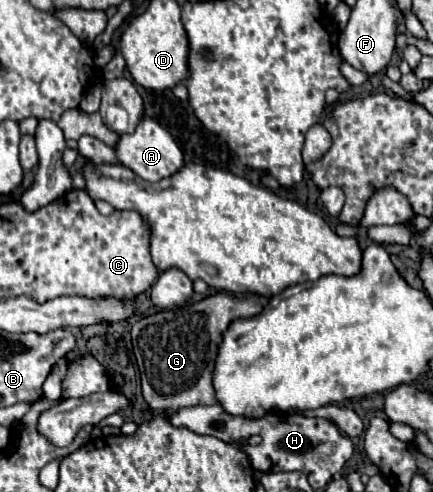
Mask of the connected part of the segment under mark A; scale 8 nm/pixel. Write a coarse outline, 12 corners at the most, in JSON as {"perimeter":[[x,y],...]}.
{"perimeter":[[152,118],[120,136],[116,156],[148,182],[184,166],[174,138]]}

